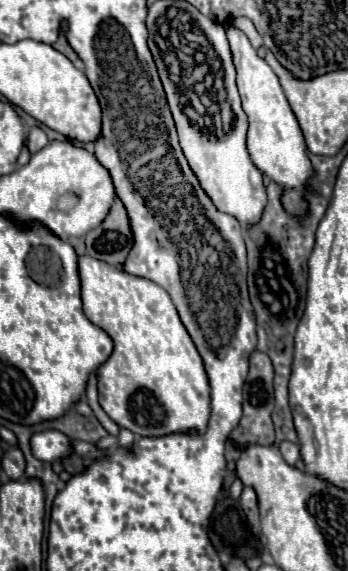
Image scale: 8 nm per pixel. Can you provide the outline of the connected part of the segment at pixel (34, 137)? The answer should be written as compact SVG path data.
M34 126L34 128L28 130L28 150L30 150L30 154L36 154L46 144L48 144L48 138L46 138L46 134L44 134L42 128Z

